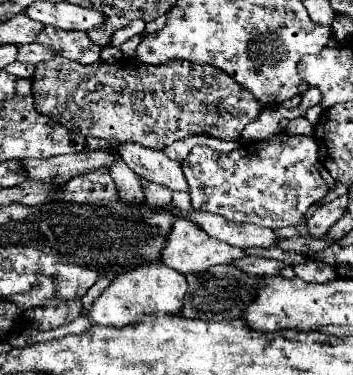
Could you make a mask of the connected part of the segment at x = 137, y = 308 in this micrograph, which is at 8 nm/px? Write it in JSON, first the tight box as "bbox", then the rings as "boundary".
{"bbox":[84,264,186,326],"boundary":[[[140,264],[140,268],[132,268],[132,272],[120,272],[110,286],[94,300],[90,308],[84,308],[84,314],[100,324],[100,326],[126,326],[136,322],[144,314],[178,314],[182,308],[186,292],[184,274],[176,272],[166,264]]]}

